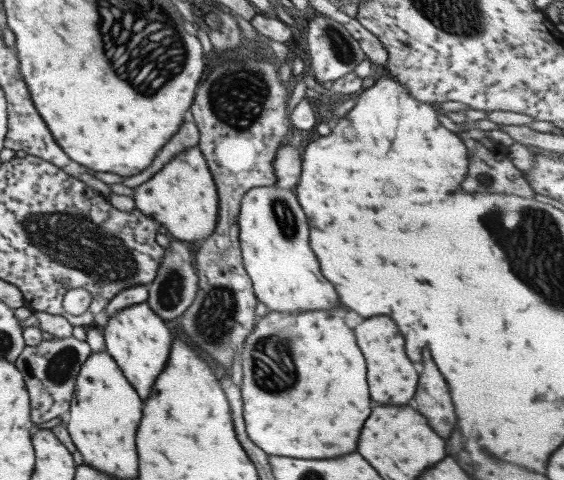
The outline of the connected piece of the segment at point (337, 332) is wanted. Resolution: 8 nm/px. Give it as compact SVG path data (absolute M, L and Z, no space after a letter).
M338 307L328 309L328 311L312 311L312 313L284 313L278 315L274 311L268 311L266 317L258 318L258 325L254 325L254 331L248 335L248 341L242 349L242 385L239 386L239 392L243 403L242 417L245 425L245 432L250 441L266 453L267 456L274 455L276 457L294 457L294 459L334 459L334 457L342 457L348 455L352 451L356 451L356 443L358 443L358 431L364 425L364 419L370 415L370 399L368 399L368 391L366 391L366 369L364 369L364 359L356 347L356 339L352 329L348 329L344 325L344 311L340 311Z

